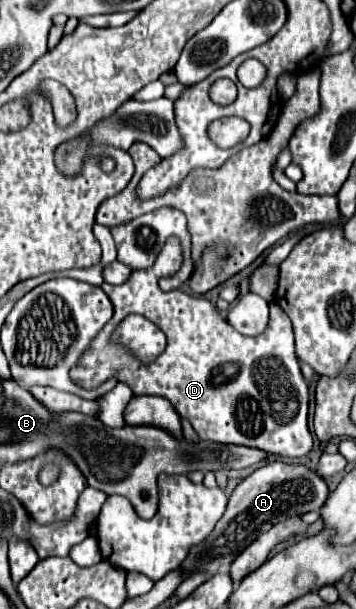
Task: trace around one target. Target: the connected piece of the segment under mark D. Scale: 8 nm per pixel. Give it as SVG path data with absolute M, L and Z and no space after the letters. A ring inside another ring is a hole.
M151 269L133 271L129 281L123 285L103 283L103 291L109 295L115 313L111 321L95 337L89 351L85 351L79 363L71 369L73 381L77 381L85 389L93 389L101 385L109 377L109 373L113 373L117 375L119 381L125 381L135 395L159 395L169 399L171 405L177 409L177 413L193 425L195 433L203 441L255 447L265 453L279 455L283 459L305 457L311 451L313 441L307 429L309 387L301 375L299 361L295 355L291 319L285 315L285 311L281 311L281 307L277 307L277 303L271 303L271 317L265 333L261 333L259 337L245 337L239 335L239 331L235 331L229 325L229 321L219 313L219 309L205 297L191 297L179 289L169 293L161 291ZM131 313L147 317L167 335L167 349L149 365L141 363L129 349L121 345L111 347L111 343L115 343L113 341L115 327Z

